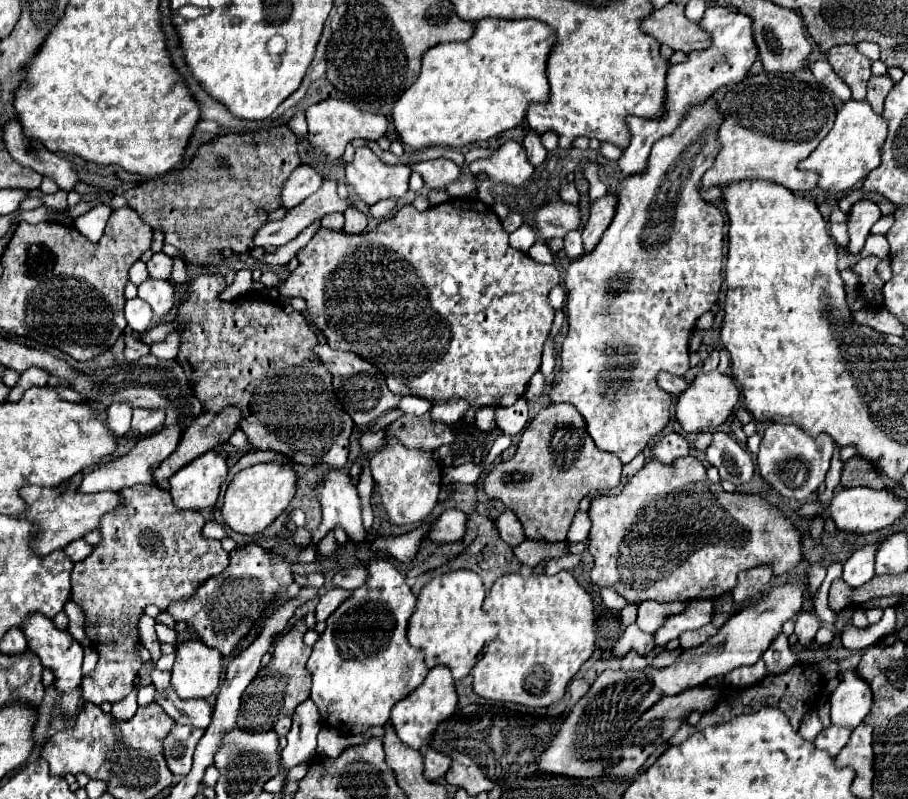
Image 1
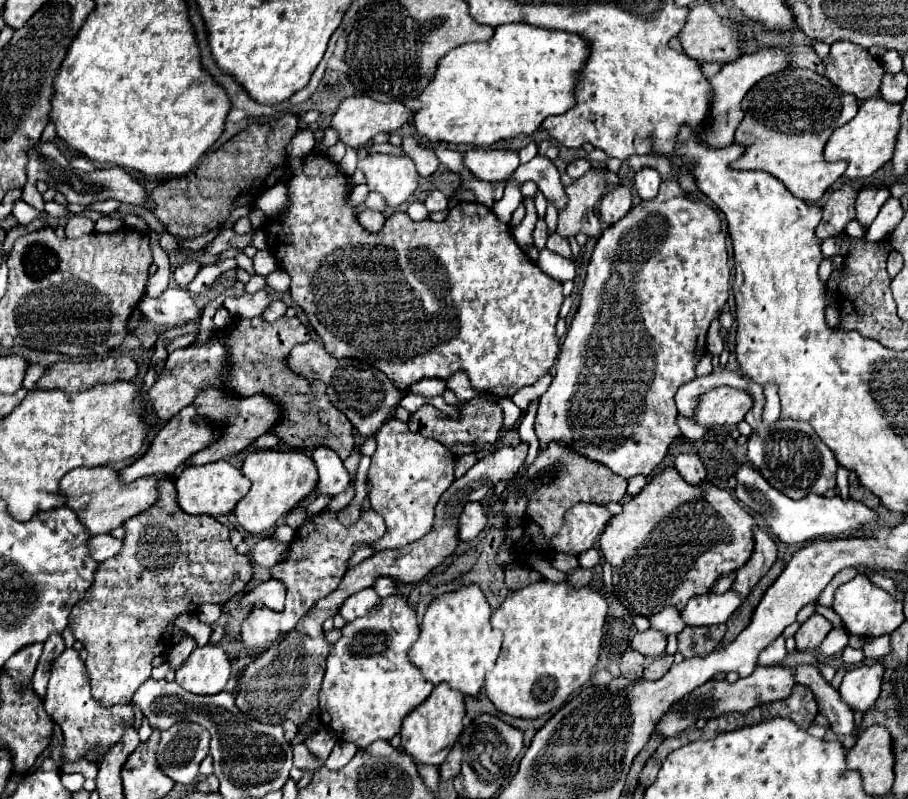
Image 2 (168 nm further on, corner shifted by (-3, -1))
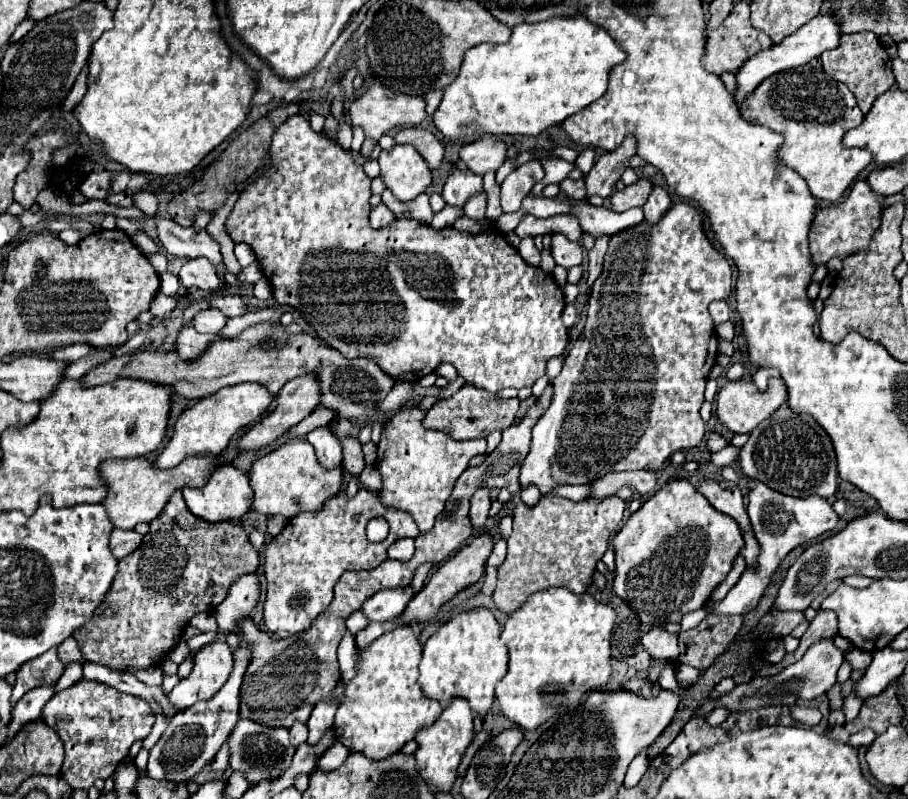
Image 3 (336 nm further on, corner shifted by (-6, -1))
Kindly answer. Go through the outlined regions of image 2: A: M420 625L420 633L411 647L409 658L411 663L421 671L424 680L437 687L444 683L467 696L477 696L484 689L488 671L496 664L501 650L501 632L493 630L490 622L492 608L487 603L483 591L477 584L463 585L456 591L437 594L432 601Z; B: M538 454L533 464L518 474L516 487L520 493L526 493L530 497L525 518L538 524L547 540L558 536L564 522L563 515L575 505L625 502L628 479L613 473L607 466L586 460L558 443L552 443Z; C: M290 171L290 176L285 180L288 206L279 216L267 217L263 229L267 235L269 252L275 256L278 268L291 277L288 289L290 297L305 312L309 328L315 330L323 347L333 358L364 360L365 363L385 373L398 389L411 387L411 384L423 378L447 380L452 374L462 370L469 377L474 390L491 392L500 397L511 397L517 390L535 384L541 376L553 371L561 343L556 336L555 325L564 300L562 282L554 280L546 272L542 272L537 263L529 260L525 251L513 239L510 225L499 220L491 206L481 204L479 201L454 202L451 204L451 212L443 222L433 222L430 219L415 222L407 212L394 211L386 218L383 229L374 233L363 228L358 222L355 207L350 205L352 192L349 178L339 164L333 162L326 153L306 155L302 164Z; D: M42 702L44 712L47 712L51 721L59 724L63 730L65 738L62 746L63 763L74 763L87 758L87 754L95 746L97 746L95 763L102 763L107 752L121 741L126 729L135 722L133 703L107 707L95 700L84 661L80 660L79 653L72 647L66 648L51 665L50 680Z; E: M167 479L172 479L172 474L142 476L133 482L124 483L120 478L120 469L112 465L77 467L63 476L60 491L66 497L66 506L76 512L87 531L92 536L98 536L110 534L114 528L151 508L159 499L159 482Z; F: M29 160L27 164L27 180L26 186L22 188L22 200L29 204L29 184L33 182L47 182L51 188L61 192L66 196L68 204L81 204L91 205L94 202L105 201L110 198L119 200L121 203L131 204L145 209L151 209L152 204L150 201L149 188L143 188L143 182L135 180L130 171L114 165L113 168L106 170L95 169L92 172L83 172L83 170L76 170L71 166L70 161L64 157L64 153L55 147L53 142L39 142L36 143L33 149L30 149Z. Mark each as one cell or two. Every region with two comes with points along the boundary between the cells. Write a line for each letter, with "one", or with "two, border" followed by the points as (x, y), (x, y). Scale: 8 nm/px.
A: one
B: one
C: one
D: one
E: one
F: one

